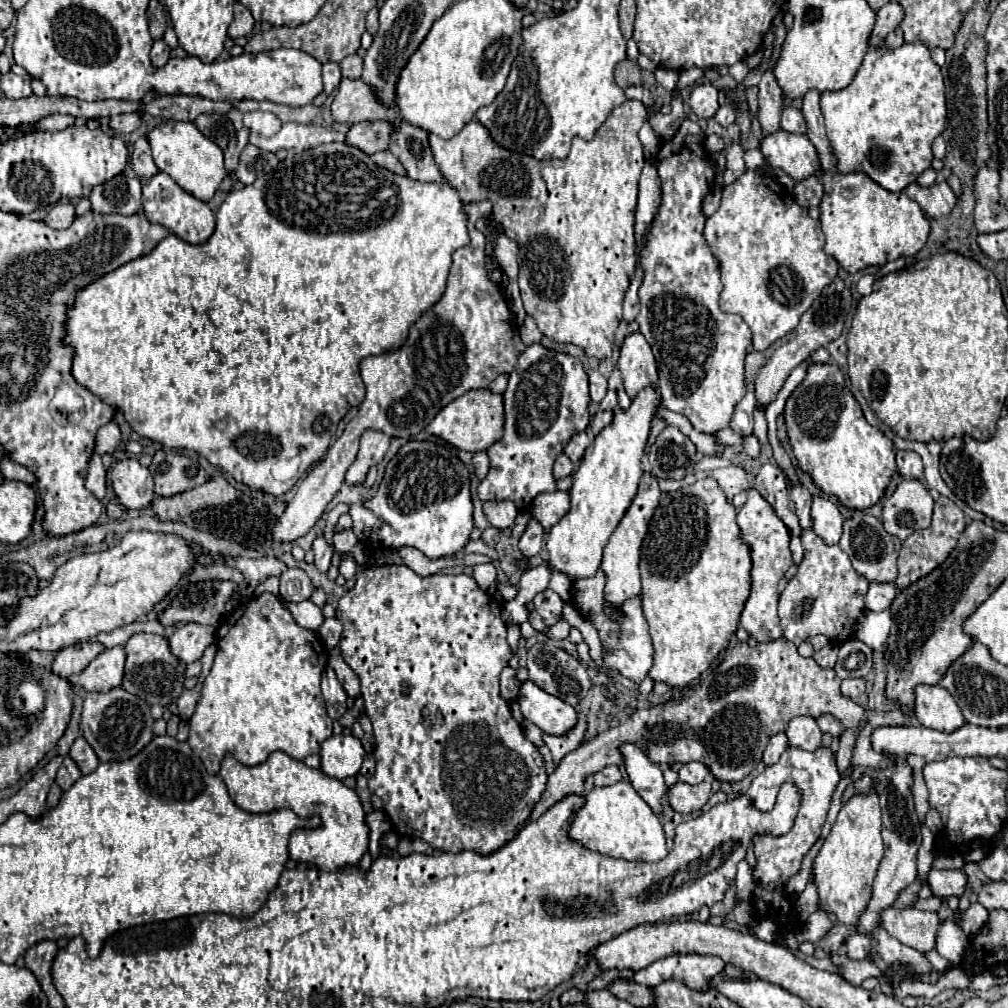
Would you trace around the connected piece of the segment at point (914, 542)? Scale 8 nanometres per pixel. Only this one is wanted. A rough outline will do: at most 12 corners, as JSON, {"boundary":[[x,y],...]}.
{"boundary":[[940,496],[932,524],[904,540],[898,588],[930,574],[956,548],[964,512]]}

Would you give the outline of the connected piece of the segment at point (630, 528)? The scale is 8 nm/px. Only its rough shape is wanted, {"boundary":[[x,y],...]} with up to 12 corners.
{"boundary":[[644,474],[604,548],[604,614],[642,594],[640,546],[660,488]]}

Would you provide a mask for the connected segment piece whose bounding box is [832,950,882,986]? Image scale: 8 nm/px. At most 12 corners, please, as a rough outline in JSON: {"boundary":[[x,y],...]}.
{"boundary":[[844,950],[832,954],[842,976],[860,986],[870,976],[880,978],[882,972],[872,960],[846,958]]}

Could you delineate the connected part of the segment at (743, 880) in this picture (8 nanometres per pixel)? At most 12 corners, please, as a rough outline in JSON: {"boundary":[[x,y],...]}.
{"boundary":[[746,860],[738,864],[736,898],[750,900],[752,878]]}

